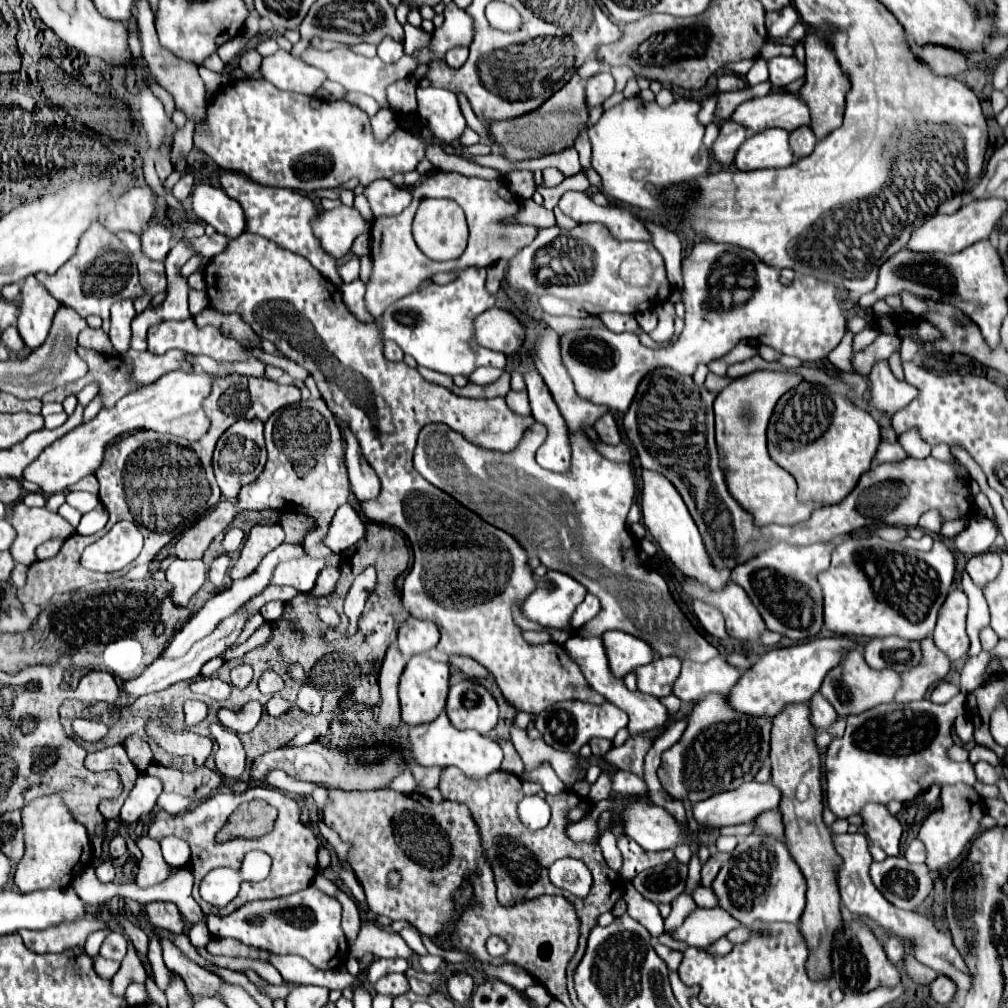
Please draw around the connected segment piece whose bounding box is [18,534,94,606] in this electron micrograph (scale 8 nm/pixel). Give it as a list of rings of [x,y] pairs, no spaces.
[[[72,534],[64,546],[60,548],[60,552],[50,558],[50,560],[42,560],[42,562],[34,562],[28,568],[28,582],[24,588],[18,590],[18,598],[20,602],[34,602],[38,606],[44,606],[54,594],[64,594],[64,592],[74,592],[80,586],[86,584],[86,570],[80,566],[80,554],[86,548],[86,544],[92,544],[94,536],[76,536]]]

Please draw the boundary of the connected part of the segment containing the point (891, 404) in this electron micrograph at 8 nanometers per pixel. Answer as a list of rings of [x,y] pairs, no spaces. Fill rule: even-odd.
[[[880,360],[872,366],[870,372],[870,388],[872,388],[872,402],[866,410],[884,410],[890,416],[900,408],[908,406],[916,396],[918,390],[908,382],[900,382],[894,378],[888,360]]]

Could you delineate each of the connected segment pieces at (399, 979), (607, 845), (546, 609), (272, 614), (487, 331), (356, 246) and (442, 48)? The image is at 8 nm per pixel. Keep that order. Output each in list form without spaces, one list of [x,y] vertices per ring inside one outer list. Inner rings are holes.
[[[388,974],[384,978],[380,978],[374,986],[374,990],[378,994],[384,994],[384,996],[400,996],[404,992],[408,992],[408,982],[406,982],[406,976],[404,974]]]
[[[610,830],[610,832],[604,832],[604,838],[600,840],[600,848],[602,848],[602,854],[604,858],[608,860],[608,868],[614,870],[614,872],[620,872],[622,868],[622,854],[616,846],[616,834]]]
[[[548,572],[538,580],[536,592],[532,592],[524,600],[522,614],[542,626],[572,632],[572,612],[576,610],[580,600],[584,600],[586,594],[588,590],[572,576],[562,572]]]
[[[277,600],[269,602],[265,606],[262,606],[259,612],[263,616],[265,621],[273,622],[282,617],[284,607],[285,603]]]
[[[490,308],[484,314],[476,316],[474,338],[478,346],[484,346],[488,350],[514,354],[524,340],[524,328],[512,314]]]
[[[364,232],[364,234],[360,234],[360,236],[354,240],[354,244],[352,244],[352,254],[356,254],[356,256],[366,256],[366,254],[370,254],[370,248],[372,248],[372,238],[370,238],[368,232]]]
[[[450,2],[444,8],[444,24],[435,28],[430,40],[430,60],[444,60],[452,48],[468,48],[474,40],[474,18]]]

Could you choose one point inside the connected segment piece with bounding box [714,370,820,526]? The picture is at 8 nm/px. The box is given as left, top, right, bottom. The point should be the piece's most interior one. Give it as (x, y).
(743, 408)

